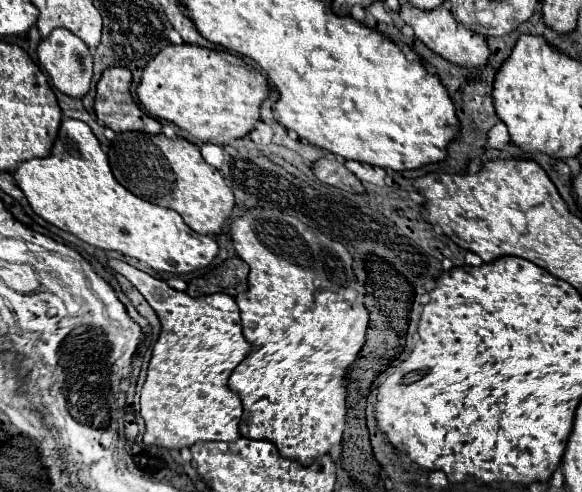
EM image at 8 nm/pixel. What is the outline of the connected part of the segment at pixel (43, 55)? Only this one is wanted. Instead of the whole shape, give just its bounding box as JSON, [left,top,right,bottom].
[38,29,92,99]

